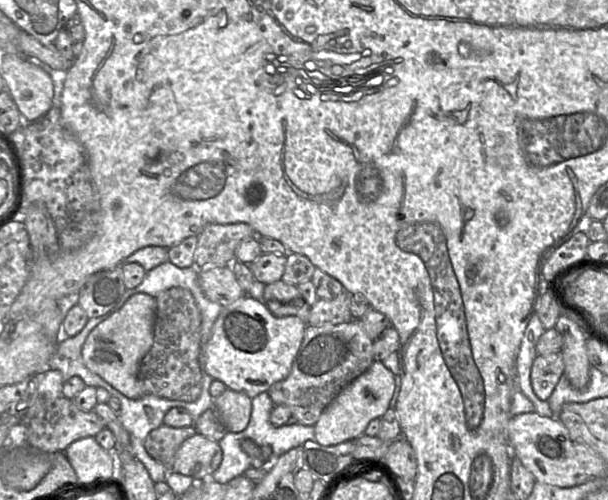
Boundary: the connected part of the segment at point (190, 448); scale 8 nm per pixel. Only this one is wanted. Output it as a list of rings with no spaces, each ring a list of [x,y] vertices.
[[[199,433],[185,440],[175,454],[172,472],[202,480],[211,477],[222,461],[218,442]]]

